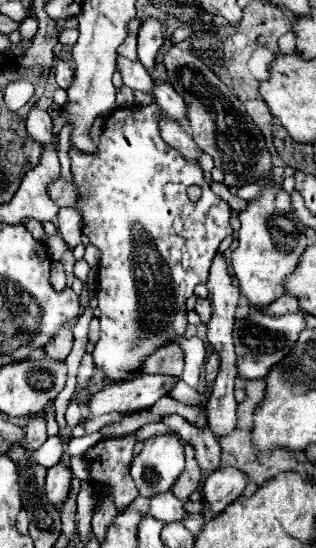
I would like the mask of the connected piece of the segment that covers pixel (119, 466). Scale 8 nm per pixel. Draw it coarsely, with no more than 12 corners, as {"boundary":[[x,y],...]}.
{"boundary":[[134,435],[86,453],[92,487],[112,493],[118,511],[138,497],[128,473]]}

